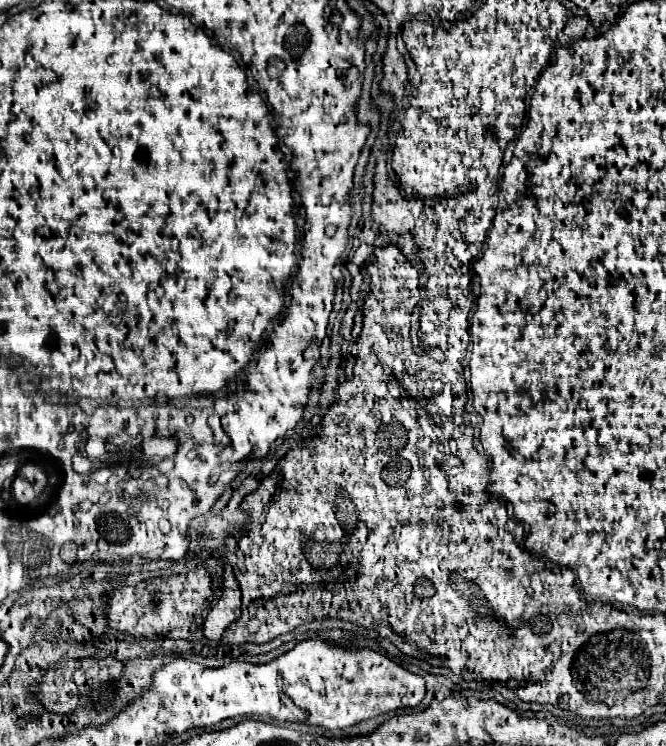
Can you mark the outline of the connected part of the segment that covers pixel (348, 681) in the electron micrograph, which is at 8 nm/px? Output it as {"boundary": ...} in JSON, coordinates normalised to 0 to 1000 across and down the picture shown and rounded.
{"boundary":[[[473,853],[449,861],[440,871],[410,885],[428,912],[428,930],[449,949],[464,954],[458,971],[485,973],[494,979],[521,976],[542,965],[590,954],[599,949],[623,949],[638,933],[638,912],[596,893],[581,879],[557,869],[503,866],[488,855]]]}

